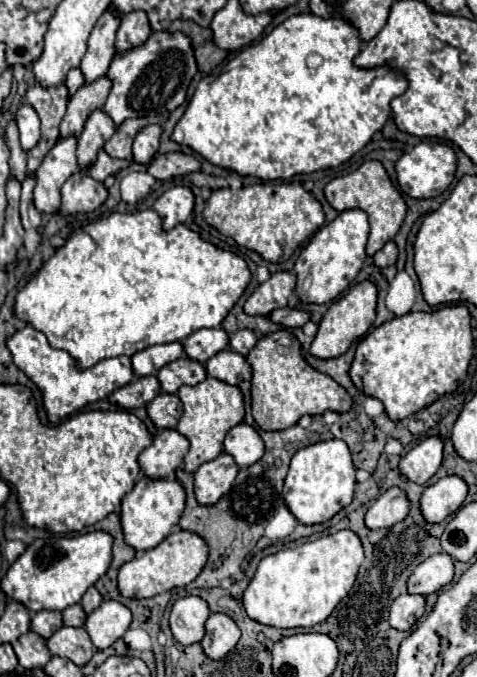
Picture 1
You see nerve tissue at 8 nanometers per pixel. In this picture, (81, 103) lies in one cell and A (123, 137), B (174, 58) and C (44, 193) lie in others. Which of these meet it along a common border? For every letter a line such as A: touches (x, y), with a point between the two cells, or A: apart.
A: apart
B: touches (110, 89)
C: touches (68, 135)

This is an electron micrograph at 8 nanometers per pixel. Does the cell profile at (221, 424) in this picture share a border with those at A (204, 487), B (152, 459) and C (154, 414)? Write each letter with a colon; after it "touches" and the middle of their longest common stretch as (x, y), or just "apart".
A: touches (206, 462)
B: touches (186, 440)
C: touches (182, 409)

